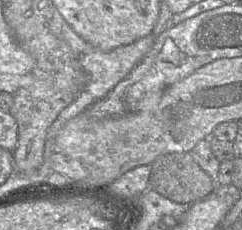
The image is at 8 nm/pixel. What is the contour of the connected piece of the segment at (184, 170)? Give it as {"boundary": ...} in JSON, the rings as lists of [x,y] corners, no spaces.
{"boundary":[[[172,152],[161,155],[150,166],[149,188],[176,203],[191,205],[214,191],[212,179],[194,161],[190,152]]]}

